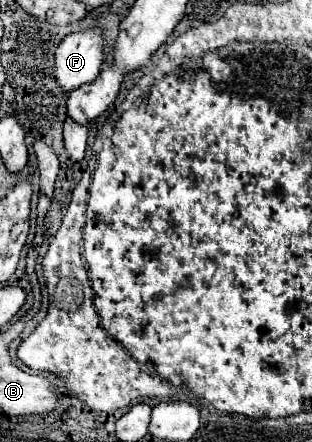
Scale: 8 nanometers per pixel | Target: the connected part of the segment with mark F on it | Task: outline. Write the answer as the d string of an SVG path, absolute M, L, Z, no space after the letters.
M101 29L67 35L55 51L55 81L63 91L91 83L103 65Z

